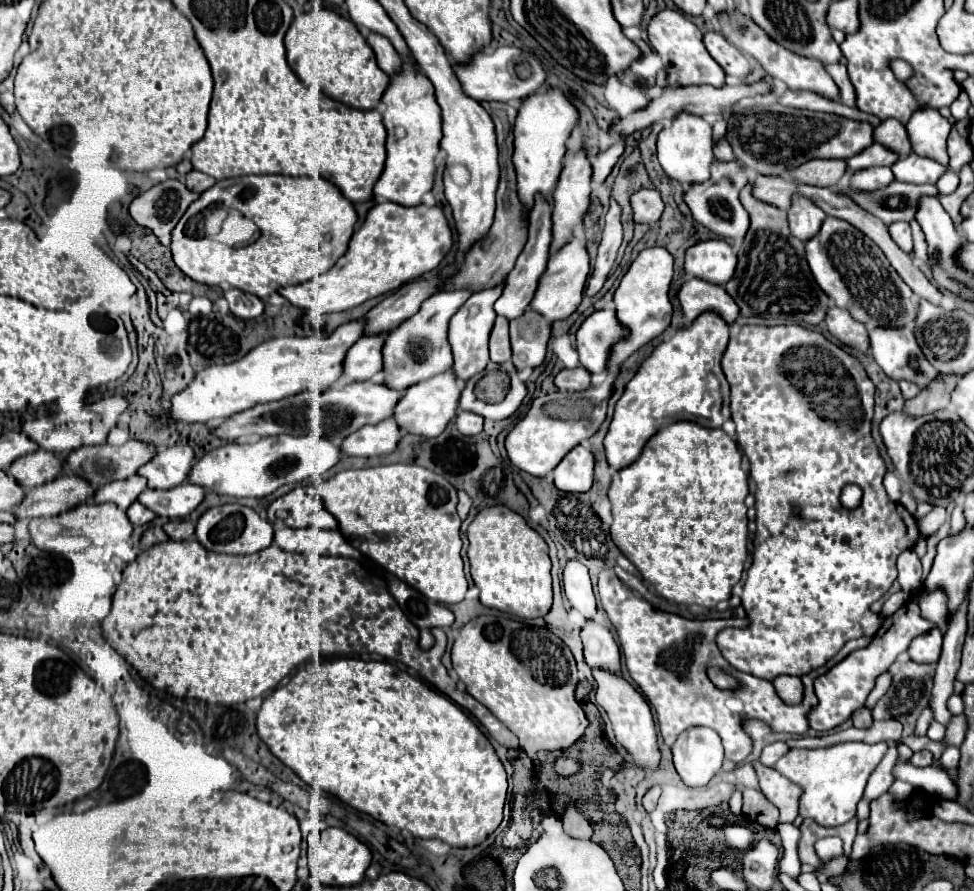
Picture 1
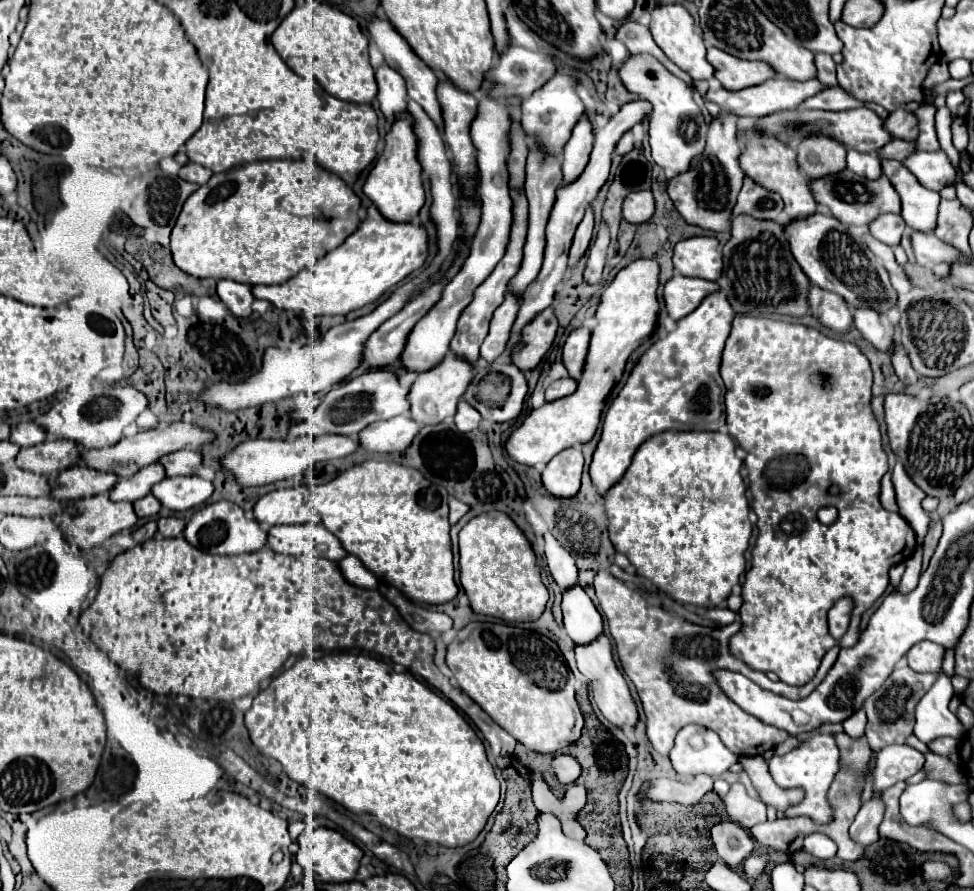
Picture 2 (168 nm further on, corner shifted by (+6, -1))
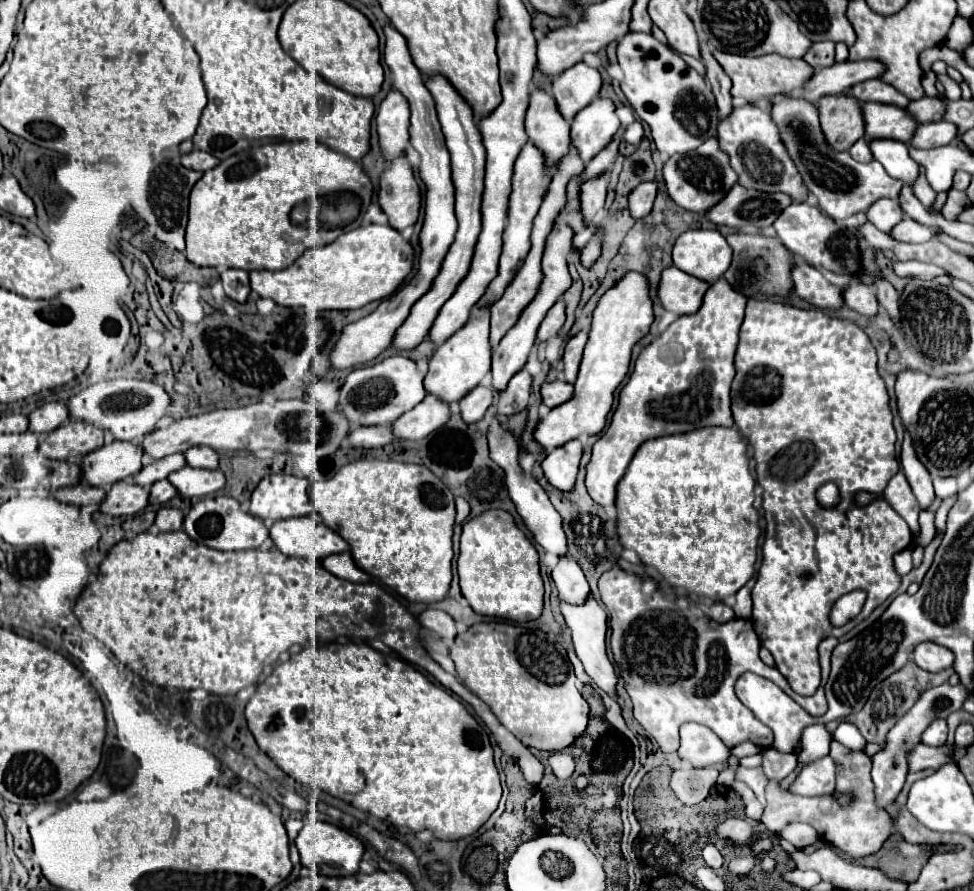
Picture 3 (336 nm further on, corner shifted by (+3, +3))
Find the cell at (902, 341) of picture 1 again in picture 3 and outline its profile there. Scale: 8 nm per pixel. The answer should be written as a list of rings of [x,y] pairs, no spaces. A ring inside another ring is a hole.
[[[851,278],[847,282],[847,286],[843,290],[843,302],[845,302],[845,306],[849,306],[865,316],[875,316],[879,312],[879,304],[877,304],[877,298],[875,298],[871,286],[867,286],[865,282],[861,282],[857,278]]]

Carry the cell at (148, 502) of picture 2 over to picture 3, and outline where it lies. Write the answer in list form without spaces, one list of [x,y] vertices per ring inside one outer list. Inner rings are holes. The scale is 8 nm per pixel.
[[[163,480],[163,482],[155,482],[155,486],[151,486],[149,502],[151,502],[151,504],[163,504],[163,502],[175,498],[175,496],[177,496],[175,486],[171,486],[171,482]]]

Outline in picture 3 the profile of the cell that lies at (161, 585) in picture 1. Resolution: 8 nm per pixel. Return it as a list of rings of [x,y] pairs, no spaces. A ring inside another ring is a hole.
[[[183,530],[137,534],[133,540],[117,542],[107,558],[101,562],[99,576],[95,582],[87,584],[73,608],[83,630],[101,640],[129,670],[153,682],[157,686],[175,686],[185,690],[203,688],[213,694],[237,694],[243,686],[253,684],[263,666],[277,662],[279,654],[295,644],[321,645],[335,642],[339,636],[355,636],[359,640],[381,640],[401,658],[425,668],[433,674],[445,688],[453,690],[463,700],[475,706],[475,712],[495,734],[499,748],[517,756],[521,772],[527,782],[537,786],[543,778],[545,766],[523,746],[493,712],[469,692],[455,676],[447,674],[435,660],[425,652],[419,638],[419,624],[415,618],[379,584],[353,584],[329,574],[323,566],[305,560],[291,558],[277,550],[245,550],[245,552],[219,552],[209,546],[197,544]]]

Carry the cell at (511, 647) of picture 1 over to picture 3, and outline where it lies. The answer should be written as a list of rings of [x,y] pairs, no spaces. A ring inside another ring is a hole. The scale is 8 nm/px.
[[[481,622],[473,624],[465,634],[459,634],[451,646],[451,658],[455,662],[459,680],[477,694],[497,716],[497,720],[527,748],[559,752],[571,746],[587,728],[589,704],[575,686],[573,666],[565,648],[559,642],[549,642],[541,630],[527,630],[517,624],[505,622]]]

